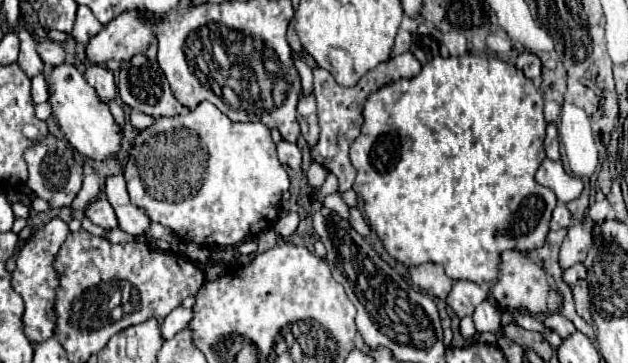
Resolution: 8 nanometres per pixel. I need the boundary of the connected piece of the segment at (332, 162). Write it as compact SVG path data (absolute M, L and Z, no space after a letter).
M386 61L380 63L378 67L370 69L354 87L342 87L334 81L334 77L322 69L322 67L314 67L314 95L318 101L318 123L320 123L320 139L314 147L310 147L310 155L316 163L320 163L322 167L326 167L328 171L332 171L338 177L338 191L334 193L334 199L340 199L340 193L344 193L346 189L352 187L354 179L356 179L356 171L348 159L348 147L350 143L360 135L360 123L362 123L362 105L364 99L378 91L380 87L384 87L386 83L396 81L394 77L394 63Z

